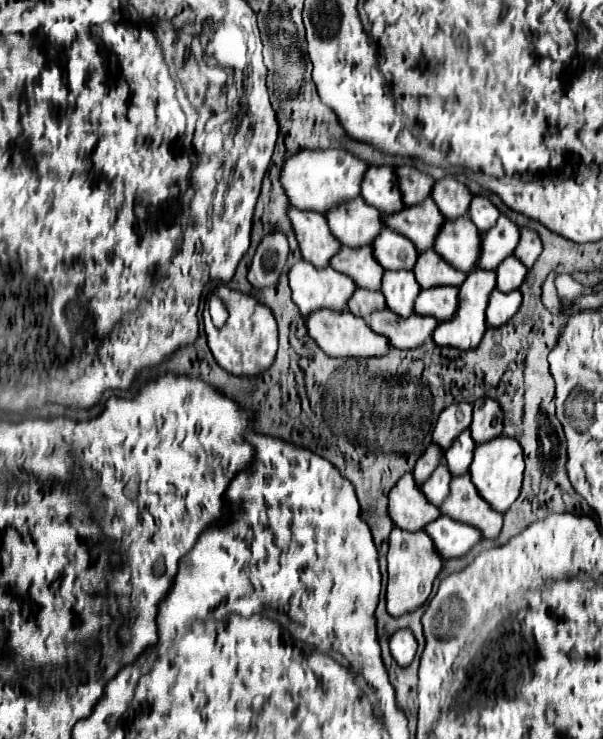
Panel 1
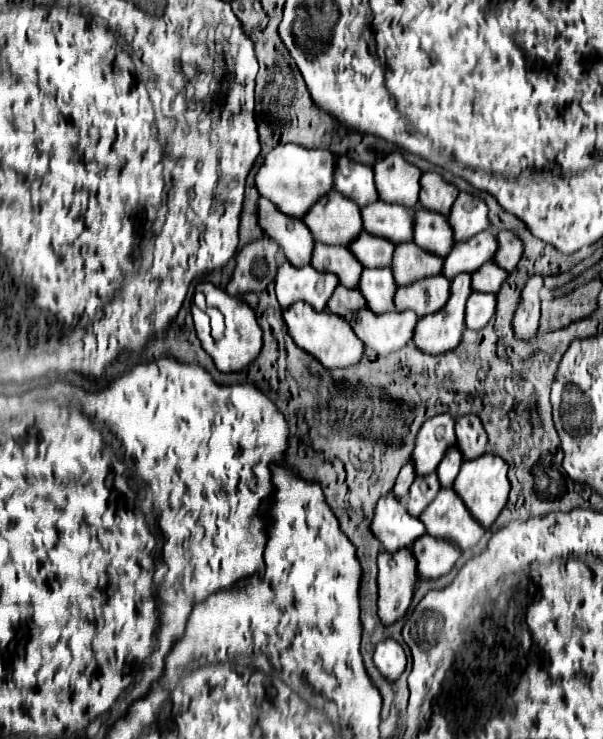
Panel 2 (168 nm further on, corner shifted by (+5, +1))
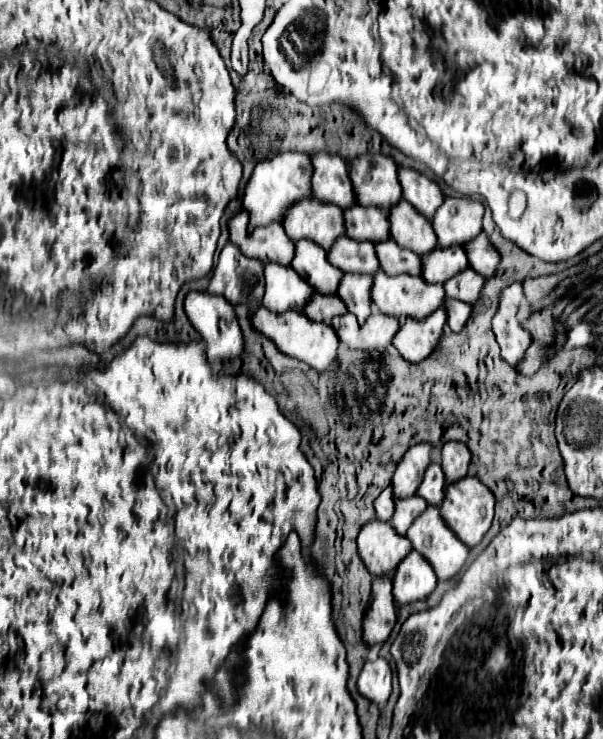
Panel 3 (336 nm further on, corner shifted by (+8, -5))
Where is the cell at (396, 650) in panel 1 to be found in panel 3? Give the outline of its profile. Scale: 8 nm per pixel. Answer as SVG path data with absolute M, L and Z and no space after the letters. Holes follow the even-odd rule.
M384 658L366 662L358 676L356 690L360 696L364 696L366 700L382 708L388 702L390 692L392 692L392 670L388 662Z

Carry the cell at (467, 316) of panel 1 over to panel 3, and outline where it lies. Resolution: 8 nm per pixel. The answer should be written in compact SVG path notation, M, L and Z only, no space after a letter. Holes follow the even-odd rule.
M438 308L434 314L430 314L424 320L406 318L400 324L400 330L396 332L392 344L404 360L420 362L428 358L428 354L434 350L436 342L442 336L444 324L446 324L444 308Z

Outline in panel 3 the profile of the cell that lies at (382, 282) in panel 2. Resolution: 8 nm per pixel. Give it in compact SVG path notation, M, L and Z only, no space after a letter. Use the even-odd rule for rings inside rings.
M346 272L340 278L340 286L336 290L340 300L358 318L358 322L364 322L368 314L372 312L372 300L368 298L368 286L372 286L372 276Z

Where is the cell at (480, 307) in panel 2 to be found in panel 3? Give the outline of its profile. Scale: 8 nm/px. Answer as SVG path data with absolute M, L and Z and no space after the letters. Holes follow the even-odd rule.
M452 298L444 300L446 306L446 326L452 332L460 332L464 328L464 322L468 320L468 314L472 314L472 306L466 302L456 302Z

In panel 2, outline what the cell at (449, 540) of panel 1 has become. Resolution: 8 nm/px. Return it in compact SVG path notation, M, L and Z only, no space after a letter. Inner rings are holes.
M423 534L413 544L415 558L419 560L421 578L439 578L447 574L461 556L461 548L445 538L433 538Z

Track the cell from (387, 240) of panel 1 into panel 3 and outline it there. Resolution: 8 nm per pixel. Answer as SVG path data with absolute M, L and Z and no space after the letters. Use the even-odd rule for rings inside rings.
M340 236L328 250L328 262L344 272L374 274L380 266L376 262L372 242L352 242L348 236Z

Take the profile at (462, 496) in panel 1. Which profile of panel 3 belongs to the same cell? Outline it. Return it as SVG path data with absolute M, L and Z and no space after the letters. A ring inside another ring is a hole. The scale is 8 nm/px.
M426 508L408 528L406 538L412 548L432 566L438 582L456 576L466 558L468 548L444 526L438 508Z

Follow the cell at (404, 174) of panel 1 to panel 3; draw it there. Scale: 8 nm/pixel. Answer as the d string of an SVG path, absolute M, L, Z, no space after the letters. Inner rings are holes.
M362 154L348 162L348 172L354 188L356 204L360 206L394 206L400 194L396 178L396 162L384 154Z

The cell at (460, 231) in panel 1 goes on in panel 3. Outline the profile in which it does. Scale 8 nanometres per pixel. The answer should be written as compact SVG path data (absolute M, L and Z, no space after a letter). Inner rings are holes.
M400 200L396 206L390 208L388 222L390 238L398 246L408 248L420 256L436 248L436 236L430 230L432 226L428 226L428 220L418 210L414 210L406 200Z

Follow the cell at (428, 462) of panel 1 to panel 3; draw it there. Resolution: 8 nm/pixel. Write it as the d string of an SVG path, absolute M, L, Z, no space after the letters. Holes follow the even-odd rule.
M390 486L386 490L382 490L382 494L376 498L374 508L376 508L376 518L380 522L390 522L392 520L392 514L394 514L394 498L392 498L392 488Z

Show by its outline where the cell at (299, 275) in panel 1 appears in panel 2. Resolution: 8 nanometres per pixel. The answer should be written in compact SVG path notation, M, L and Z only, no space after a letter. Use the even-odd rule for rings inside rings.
M287 260L279 266L275 278L275 292L281 308L289 308L293 302L307 302L315 310L325 310L339 280L331 272L319 272L313 266L295 268Z

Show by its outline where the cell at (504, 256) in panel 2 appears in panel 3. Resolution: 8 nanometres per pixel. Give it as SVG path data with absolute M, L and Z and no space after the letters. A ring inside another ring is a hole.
M480 232L476 238L466 242L464 250L472 270L482 274L484 278L490 278L496 272L500 256L496 254L496 248L488 242L488 236L484 232Z

